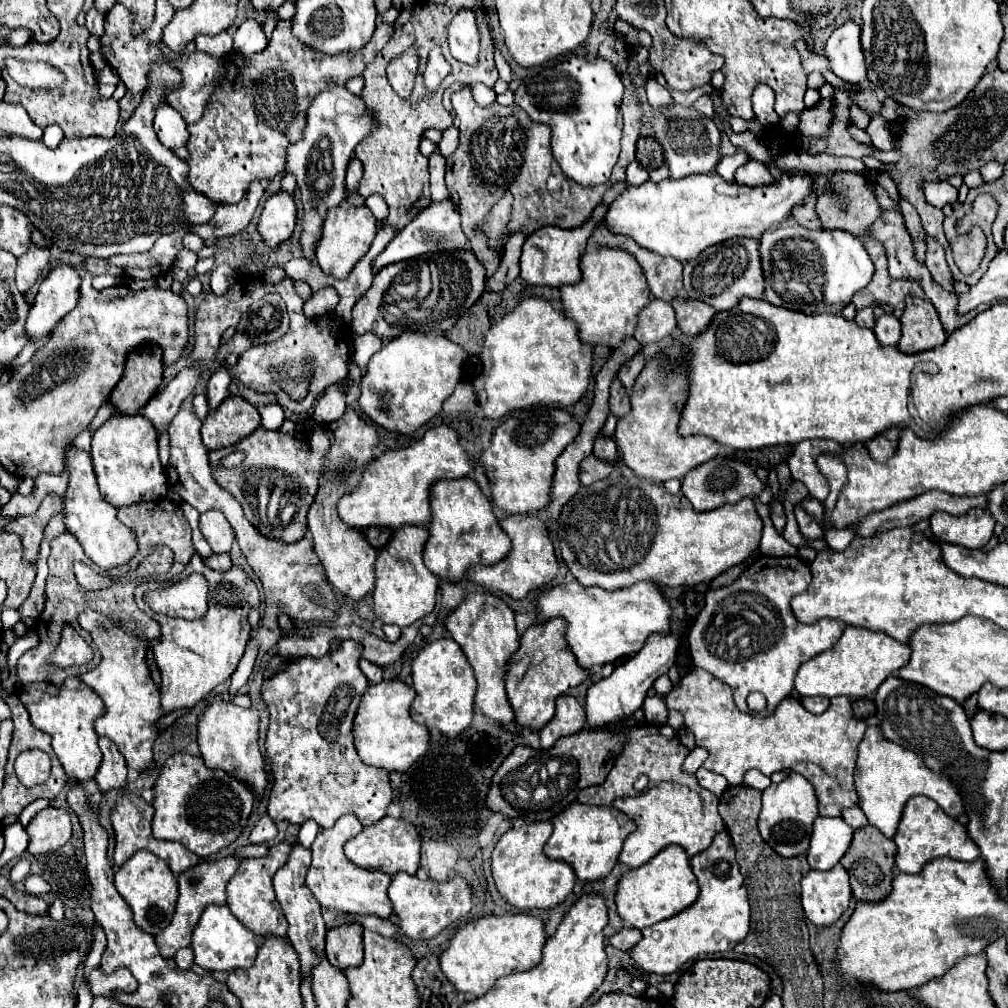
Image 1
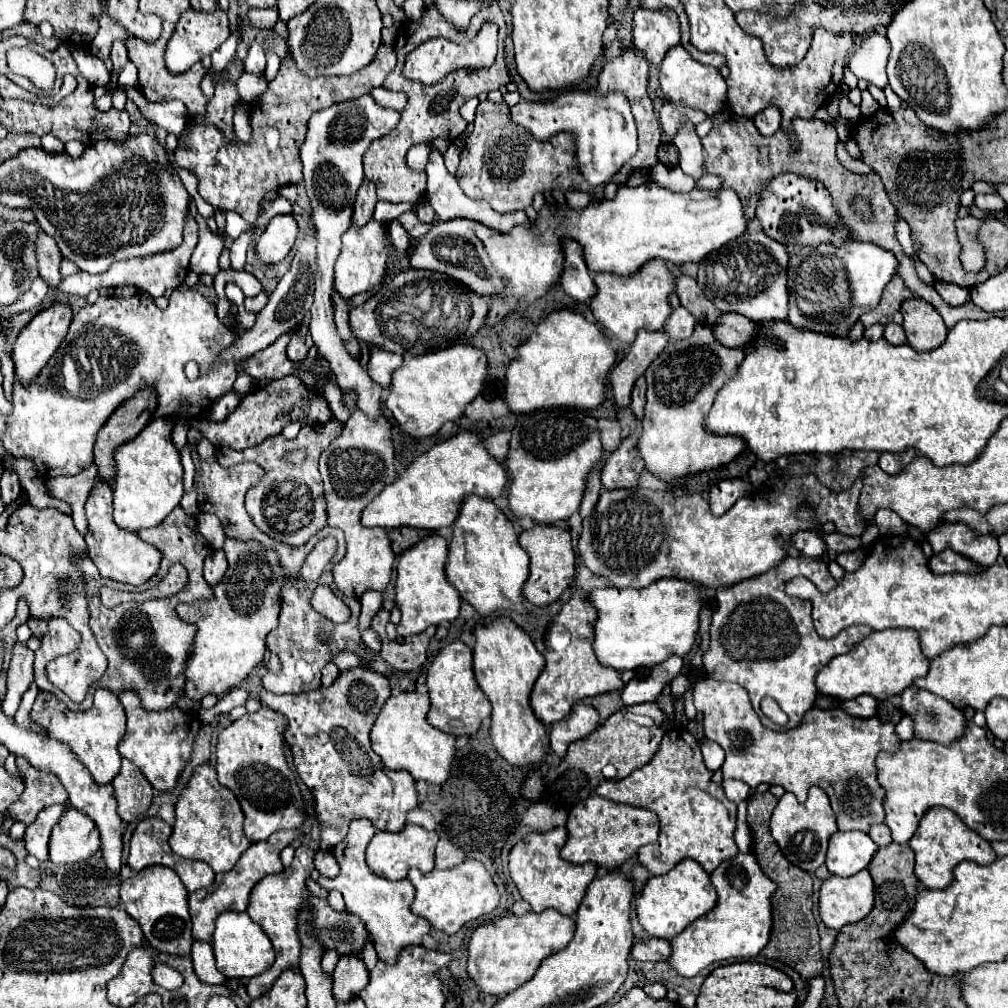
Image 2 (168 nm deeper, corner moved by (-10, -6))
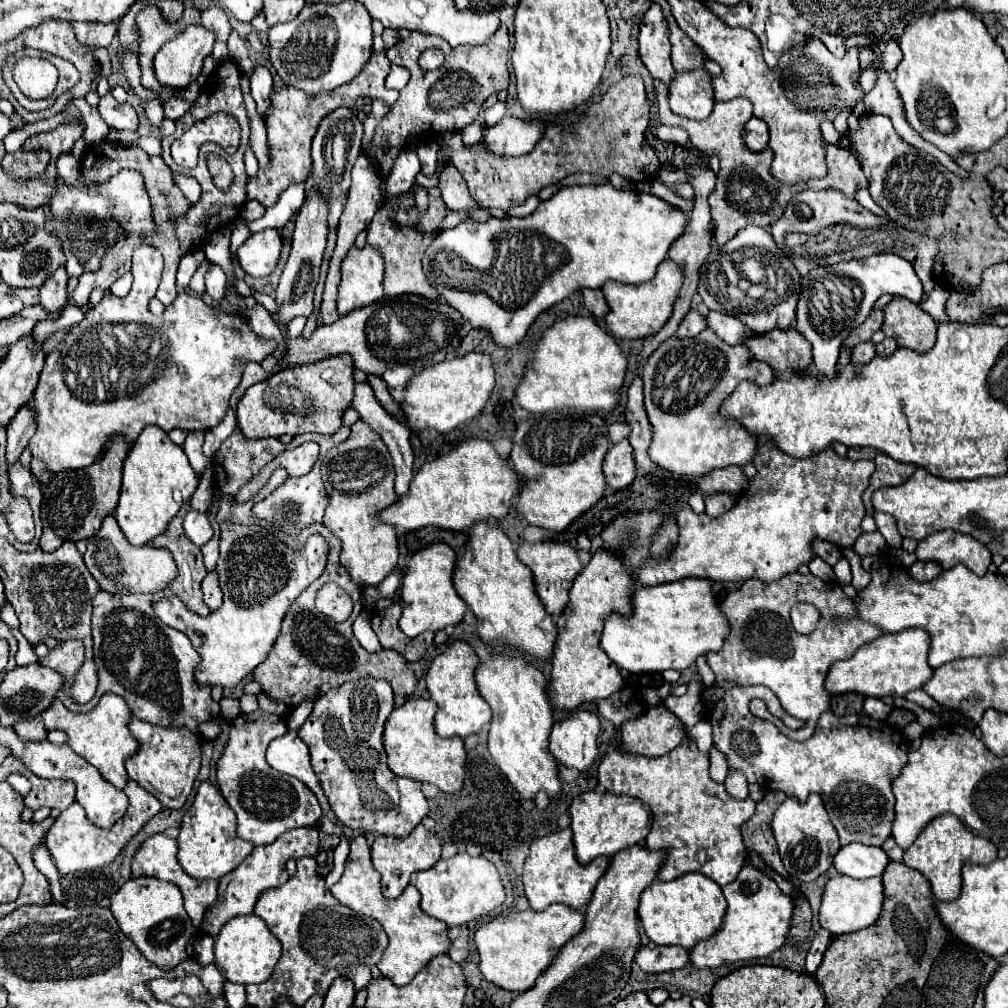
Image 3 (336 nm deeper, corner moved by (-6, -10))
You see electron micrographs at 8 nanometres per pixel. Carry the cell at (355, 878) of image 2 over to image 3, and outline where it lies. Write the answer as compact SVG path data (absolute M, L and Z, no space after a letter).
M357 834L349 840L351 844L351 852L347 856L345 862L345 872L341 876L341 880L331 886L331 894L343 902L343 906L379 920L379 924L383 926L383 930L389 936L389 946L381 958L381 962L377 964L377 968L381 970L383 976L387 976L389 980L393 980L397 986L405 986L413 980L413 976L427 966L427 962L437 956L437 954L447 954L449 950L449 942L447 942L447 926L441 920L435 920L431 916L427 916L421 908L419 908L419 890L415 886L407 886L403 890L403 894L399 898L385 898L381 892L381 882L379 882L379 874L371 864L371 856L369 856L369 844L365 834Z

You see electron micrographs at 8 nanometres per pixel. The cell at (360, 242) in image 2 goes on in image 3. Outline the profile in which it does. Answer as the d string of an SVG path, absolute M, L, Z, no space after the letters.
M353 246L341 262L337 312L343 316L355 308L373 304L383 296L383 258L377 248Z

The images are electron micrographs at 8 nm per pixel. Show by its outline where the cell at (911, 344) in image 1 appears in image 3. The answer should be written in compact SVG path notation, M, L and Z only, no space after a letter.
M895 296L885 306L885 322L881 328L895 338L899 346L927 352L937 340L937 322L907 298Z

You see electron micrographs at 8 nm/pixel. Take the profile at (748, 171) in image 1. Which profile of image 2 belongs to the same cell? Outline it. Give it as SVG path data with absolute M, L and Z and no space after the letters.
M779 174L767 182L757 206L757 220L767 236L783 242L785 246L841 246L843 242L851 240L849 230L843 226L843 220L833 206L829 190L819 180L815 182L797 174Z

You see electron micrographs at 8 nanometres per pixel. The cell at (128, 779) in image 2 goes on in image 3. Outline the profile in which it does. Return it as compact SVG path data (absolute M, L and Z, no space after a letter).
M129 780L127 786L123 788L123 792L129 798L129 808L125 812L125 816L111 828L111 830L101 830L95 828L93 824L87 824L87 818L81 818L81 806L77 802L73 802L51 826L51 830L45 836L45 844L53 856L53 862L59 870L59 874L71 874L77 870L91 870L103 864L109 864L115 860L115 856L121 852L121 848L129 842L131 836L137 834L137 830L161 810L161 804L157 802L157 798L153 794L149 794L147 790L143 790L135 780Z

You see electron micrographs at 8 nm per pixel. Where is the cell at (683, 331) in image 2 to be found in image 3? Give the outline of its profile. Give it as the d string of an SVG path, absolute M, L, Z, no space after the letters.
M689 312L683 322L679 324L679 330L677 330L677 338L693 338L697 336L701 330L705 330L707 324L705 324L705 316L697 314L697 312Z

